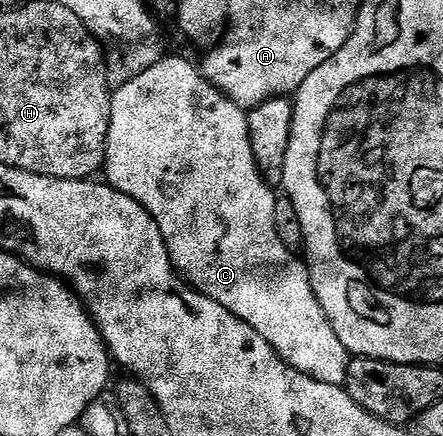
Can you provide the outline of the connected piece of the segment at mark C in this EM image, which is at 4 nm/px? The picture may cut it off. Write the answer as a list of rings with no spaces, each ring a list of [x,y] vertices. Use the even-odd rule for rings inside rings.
[[[163,56],[156,64],[144,68],[144,72],[135,74],[125,79],[127,82],[122,87],[113,91],[110,103],[112,104],[112,116],[110,127],[106,137],[106,165],[104,167],[104,178],[109,185],[114,186],[120,192],[124,192],[132,200],[136,200],[150,214],[151,220],[160,228],[160,236],[164,236],[164,244],[168,248],[170,263],[174,269],[186,279],[204,296],[216,300],[228,312],[232,312],[244,324],[256,328],[268,344],[279,354],[286,365],[296,368],[305,374],[311,374],[317,382],[332,384],[333,386],[345,387],[346,373],[352,355],[340,344],[340,336],[330,327],[330,322],[324,316],[324,308],[320,308],[320,300],[316,300],[316,292],[310,283],[310,272],[307,263],[301,257],[298,258],[282,243],[278,235],[278,202],[274,199],[275,191],[262,178],[261,172],[256,164],[256,156],[252,156],[252,140],[248,132],[247,111],[237,106],[229,96],[221,94],[213,84],[202,73],[197,65],[193,66],[186,58],[170,58]],[[130,146],[140,157],[134,162],[134,170],[130,167]]]

